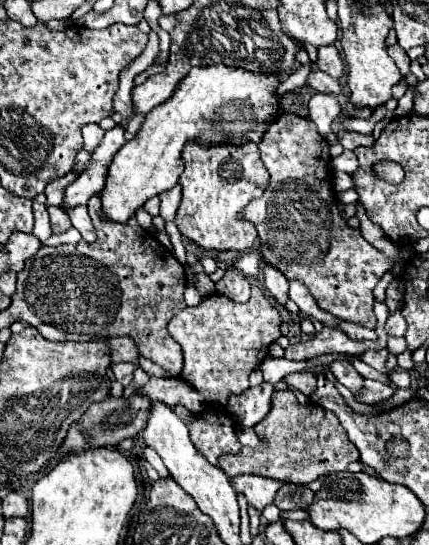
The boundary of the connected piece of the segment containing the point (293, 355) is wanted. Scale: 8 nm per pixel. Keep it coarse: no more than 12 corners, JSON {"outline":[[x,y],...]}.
{"outline":[[323,325],[311,341],[289,345],[285,359],[303,361],[325,353],[361,355],[377,341],[351,339]]}

